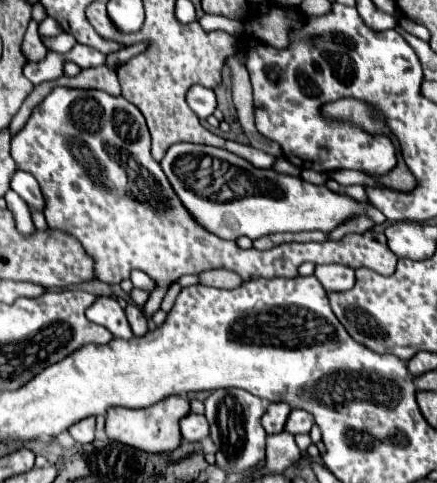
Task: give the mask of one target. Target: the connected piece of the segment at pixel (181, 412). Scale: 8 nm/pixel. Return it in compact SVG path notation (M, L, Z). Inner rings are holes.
M185 395L179 397L167 397L147 409L125 409L125 407L111 407L107 409L107 421L105 431L107 437L113 441L121 441L125 445L137 447L141 451L149 453L163 453L173 451L181 443L181 431L179 431L179 419L189 413L189 399Z

